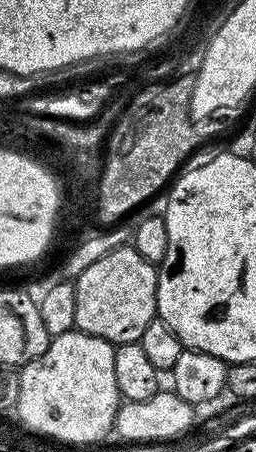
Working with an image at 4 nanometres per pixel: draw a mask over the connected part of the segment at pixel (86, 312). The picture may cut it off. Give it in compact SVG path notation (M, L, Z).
M130 245L106 253L74 280L75 330L102 337L113 345L138 343L146 333L146 325L157 318L156 273L157 268Z

